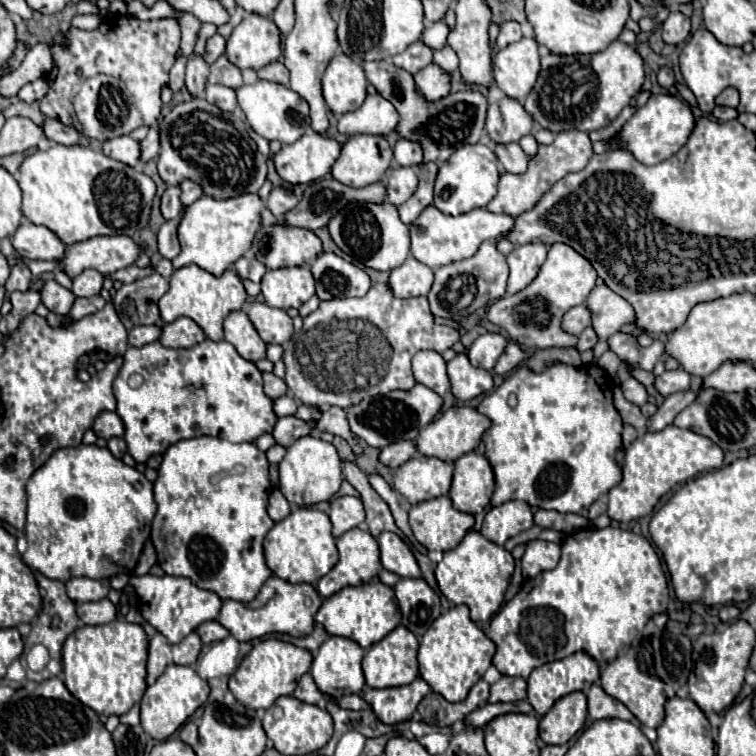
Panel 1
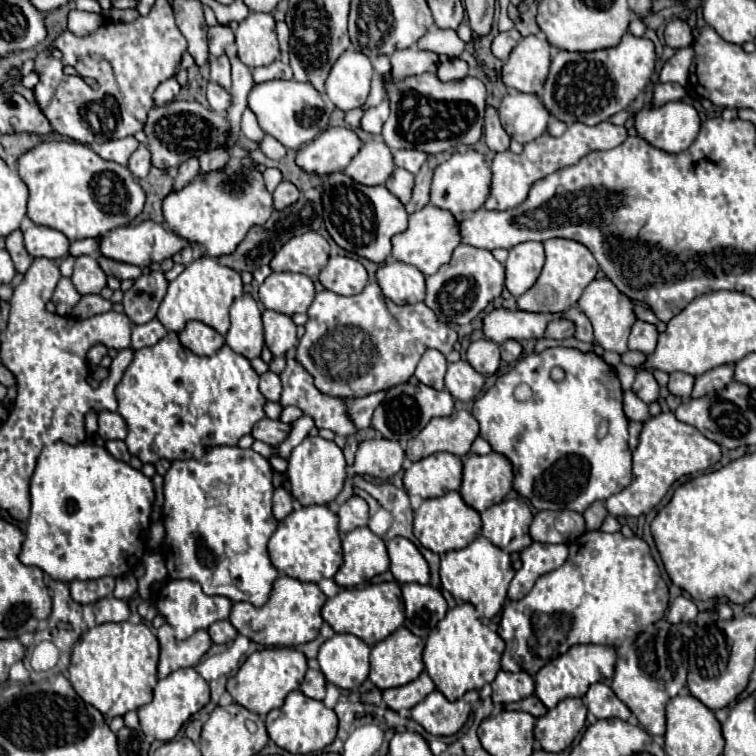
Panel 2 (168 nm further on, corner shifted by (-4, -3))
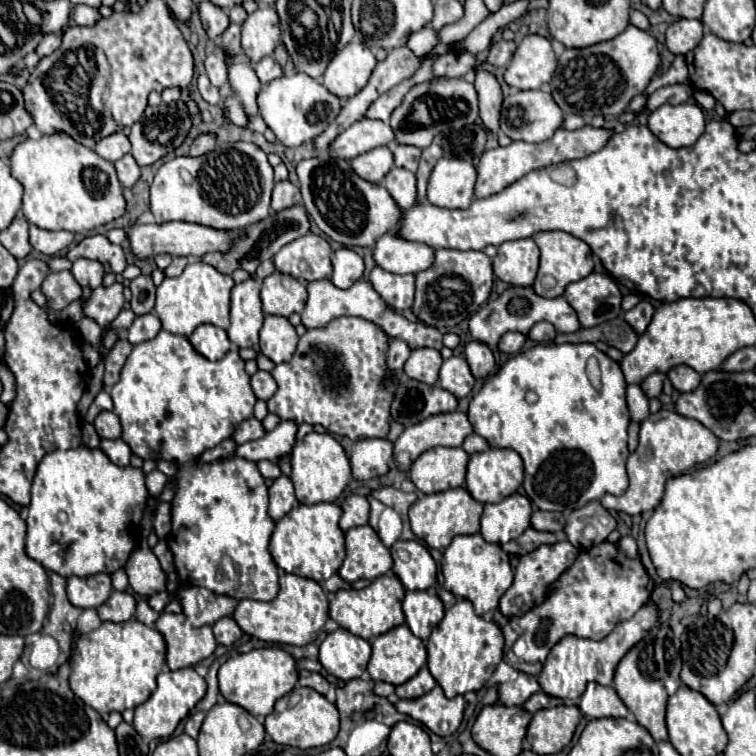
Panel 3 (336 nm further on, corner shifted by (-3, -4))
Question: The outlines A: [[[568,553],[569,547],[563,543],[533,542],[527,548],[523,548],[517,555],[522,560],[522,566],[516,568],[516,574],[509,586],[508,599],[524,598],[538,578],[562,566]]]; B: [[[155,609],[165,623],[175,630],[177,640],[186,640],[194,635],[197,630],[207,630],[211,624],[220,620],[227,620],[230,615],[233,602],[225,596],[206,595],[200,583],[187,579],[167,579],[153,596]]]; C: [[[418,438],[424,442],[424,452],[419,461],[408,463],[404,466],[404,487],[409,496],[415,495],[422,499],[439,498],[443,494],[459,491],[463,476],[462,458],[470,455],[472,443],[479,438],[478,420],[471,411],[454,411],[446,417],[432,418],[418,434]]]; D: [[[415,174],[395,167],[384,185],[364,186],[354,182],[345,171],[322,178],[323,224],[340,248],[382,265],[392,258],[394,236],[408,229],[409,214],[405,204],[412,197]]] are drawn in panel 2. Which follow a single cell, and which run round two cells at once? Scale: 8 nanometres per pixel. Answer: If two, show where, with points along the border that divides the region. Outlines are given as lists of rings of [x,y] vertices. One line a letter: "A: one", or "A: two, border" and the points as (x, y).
A: one
B: one
C: two, border (426, 457), (437, 451), (445, 451), (458, 455), (461, 458)
D: two, border (383, 185), (394, 195), (404, 205)

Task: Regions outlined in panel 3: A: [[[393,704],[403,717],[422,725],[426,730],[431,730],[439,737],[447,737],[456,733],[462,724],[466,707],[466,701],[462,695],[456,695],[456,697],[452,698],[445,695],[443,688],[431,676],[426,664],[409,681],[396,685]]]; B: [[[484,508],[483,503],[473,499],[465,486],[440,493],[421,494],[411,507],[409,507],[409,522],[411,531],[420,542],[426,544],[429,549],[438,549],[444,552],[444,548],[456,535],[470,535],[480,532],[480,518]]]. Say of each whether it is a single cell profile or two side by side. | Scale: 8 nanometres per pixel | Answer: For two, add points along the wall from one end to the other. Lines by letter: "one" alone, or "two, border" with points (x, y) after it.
A: two, border (437, 684), (415, 698), (395, 699)
B: one

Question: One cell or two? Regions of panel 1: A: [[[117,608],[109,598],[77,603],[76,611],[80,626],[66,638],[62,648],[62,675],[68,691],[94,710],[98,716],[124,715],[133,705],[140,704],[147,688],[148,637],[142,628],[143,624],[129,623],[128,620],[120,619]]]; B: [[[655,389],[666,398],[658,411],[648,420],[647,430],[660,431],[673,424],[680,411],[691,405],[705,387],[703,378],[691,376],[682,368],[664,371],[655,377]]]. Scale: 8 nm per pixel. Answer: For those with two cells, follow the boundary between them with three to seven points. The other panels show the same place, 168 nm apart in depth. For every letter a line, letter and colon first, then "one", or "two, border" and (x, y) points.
A: two, border (118, 617), (103, 624), (80, 624)
B: two, border (691, 376), (689, 387), (686, 390), (679, 390), (665, 397)

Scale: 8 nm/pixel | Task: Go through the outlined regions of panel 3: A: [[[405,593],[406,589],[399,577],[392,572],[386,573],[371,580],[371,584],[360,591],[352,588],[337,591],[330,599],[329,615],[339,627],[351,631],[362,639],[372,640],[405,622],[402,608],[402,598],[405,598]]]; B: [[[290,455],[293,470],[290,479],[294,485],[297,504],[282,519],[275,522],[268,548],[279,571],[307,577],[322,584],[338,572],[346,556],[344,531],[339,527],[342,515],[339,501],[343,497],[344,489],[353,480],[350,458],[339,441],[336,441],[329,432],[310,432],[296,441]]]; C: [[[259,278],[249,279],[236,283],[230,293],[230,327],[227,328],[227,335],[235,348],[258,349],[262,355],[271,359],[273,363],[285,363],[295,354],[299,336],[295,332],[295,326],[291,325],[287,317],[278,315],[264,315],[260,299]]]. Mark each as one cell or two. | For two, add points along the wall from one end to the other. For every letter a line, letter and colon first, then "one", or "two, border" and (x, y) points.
A: one
B: two, border (338, 502), (317, 502), (297, 503)
C: two, border (265, 316), (258, 333), (257, 348)

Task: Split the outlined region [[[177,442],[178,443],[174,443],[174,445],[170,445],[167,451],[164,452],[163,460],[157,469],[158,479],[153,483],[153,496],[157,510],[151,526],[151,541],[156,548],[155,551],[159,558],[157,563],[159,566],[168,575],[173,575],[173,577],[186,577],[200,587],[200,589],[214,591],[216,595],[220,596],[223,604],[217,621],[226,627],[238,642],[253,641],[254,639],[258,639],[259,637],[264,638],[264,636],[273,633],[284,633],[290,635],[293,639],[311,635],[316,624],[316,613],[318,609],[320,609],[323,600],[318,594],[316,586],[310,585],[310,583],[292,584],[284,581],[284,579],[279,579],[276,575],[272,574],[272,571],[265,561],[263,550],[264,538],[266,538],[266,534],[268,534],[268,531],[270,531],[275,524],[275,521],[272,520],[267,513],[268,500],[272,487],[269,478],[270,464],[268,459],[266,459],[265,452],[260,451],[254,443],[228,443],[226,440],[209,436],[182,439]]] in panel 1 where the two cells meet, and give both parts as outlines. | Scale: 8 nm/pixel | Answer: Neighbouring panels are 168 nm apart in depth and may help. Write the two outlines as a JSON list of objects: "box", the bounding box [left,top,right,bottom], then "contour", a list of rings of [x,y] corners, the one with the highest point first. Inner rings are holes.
[{"box":[151,436,275,603],"contour":[[[209,436],[182,439],[177,442],[174,445],[170,445],[167,451],[164,452],[163,460],[157,469],[158,479],[153,483],[153,496],[157,510],[151,526],[151,541],[156,548],[155,551],[159,558],[157,563],[166,574],[173,575],[173,577],[186,577],[200,587],[200,589],[214,591],[216,595],[220,596],[221,600],[249,603],[256,598],[265,581],[273,577],[272,571],[269,569],[268,564],[266,564],[263,550],[264,538],[266,538],[266,534],[275,524],[275,521],[267,513],[272,487],[269,478],[270,464],[268,459],[266,459],[265,452],[260,451],[254,443],[228,443],[226,440]]]},{"box":[217,575,322,642],"contour":[[[273,575],[265,581],[251,602],[223,600],[217,621],[226,627],[238,642],[253,641],[273,633],[284,633],[293,639],[306,637],[311,635],[315,628],[315,616],[322,600],[316,586],[310,583],[292,584]]]}]

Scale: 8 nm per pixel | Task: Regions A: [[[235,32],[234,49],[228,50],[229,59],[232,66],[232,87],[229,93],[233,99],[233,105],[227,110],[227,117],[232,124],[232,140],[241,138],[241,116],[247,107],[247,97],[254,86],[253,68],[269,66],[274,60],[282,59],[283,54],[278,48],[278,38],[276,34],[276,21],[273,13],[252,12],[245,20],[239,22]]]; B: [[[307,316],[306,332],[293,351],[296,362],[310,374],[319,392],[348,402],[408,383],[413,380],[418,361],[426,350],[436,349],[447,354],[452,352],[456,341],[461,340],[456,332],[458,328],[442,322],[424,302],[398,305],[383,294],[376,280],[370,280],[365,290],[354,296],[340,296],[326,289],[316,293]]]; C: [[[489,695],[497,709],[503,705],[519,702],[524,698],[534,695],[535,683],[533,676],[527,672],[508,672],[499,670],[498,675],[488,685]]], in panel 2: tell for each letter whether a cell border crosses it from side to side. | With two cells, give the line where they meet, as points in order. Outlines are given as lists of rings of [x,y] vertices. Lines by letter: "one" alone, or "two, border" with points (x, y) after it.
A: two, border (235, 49), (237, 57), (251, 70)
B: one
C: one

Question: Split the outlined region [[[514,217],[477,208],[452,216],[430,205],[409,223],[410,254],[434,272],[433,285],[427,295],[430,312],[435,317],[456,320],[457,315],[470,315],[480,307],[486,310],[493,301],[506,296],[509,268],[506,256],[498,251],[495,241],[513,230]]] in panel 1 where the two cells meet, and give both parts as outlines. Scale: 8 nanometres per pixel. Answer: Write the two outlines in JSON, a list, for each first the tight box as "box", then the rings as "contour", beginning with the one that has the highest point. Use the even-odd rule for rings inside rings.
[{"box":[409,205,513,270],"contour":[[[430,205],[413,223],[409,223],[410,254],[419,263],[424,263],[433,270],[472,257],[478,251],[478,247],[481,247],[482,242],[501,240],[508,231],[513,230],[513,226],[513,216],[492,213],[485,208],[477,208],[463,215],[452,216]]]},{"box":[427,240,509,320],"contour":[[[493,240],[482,242],[472,257],[437,267],[433,272],[434,281],[427,298],[430,312],[435,317],[456,320],[460,318],[457,315],[470,315],[480,307],[486,310],[489,304],[507,294],[509,268],[506,256],[498,251]]]}]

